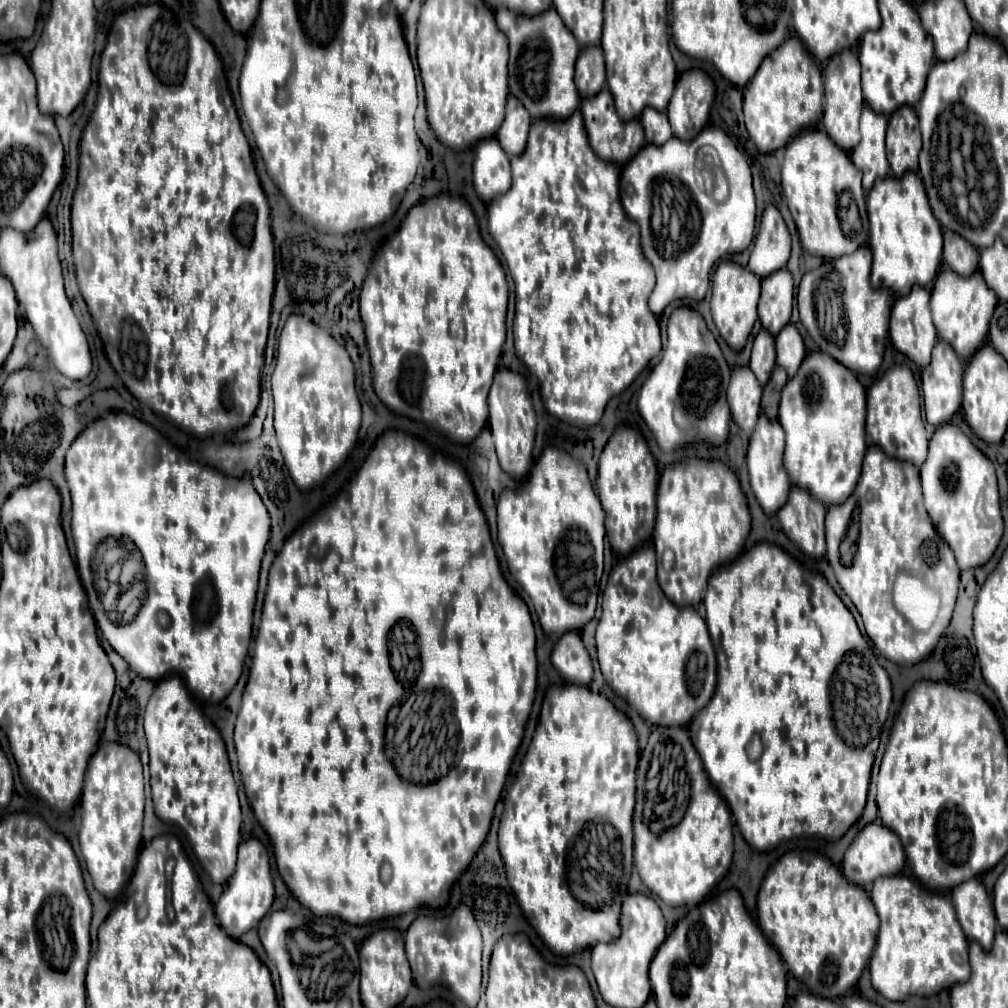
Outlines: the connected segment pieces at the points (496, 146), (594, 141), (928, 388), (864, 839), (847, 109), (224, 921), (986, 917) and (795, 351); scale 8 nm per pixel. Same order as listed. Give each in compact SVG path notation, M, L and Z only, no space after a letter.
M488 137L488 141L480 141L476 145L476 159L474 159L474 187L482 201L490 201L496 195L502 195L510 189L512 175L510 175L510 159L496 137Z
M606 87L600 93L596 93L596 97L592 97L592 101L580 101L580 111L584 115L590 145L594 149L594 153L604 161L618 163L622 167L646 143L644 141L644 129L640 129L638 119L636 121L620 121L616 107L614 107L614 101L612 101L612 93Z
M938 341L932 351L932 361L922 369L924 411L926 411L926 421L930 425L944 425L960 409L962 373L964 373L964 363L956 357L956 353L952 353L952 345L944 345L944 341Z
M876 821L876 823L868 823L864 829L858 831L848 851L844 853L844 861L840 867L842 867L844 877L850 883L866 887L880 875L900 873L904 863L906 863L906 857L904 857L904 847L900 845L900 839L896 837L896 833L892 833L892 829L884 829L884 825Z
M844 49L844 53L836 53L836 57L830 57L824 69L824 131L828 137L844 151L850 151L860 141L858 121L860 111L864 107L864 97L860 89L860 61L858 55L850 49Z
M250 837L240 843L236 871L228 879L228 885L224 887L216 903L218 923L232 939L238 939L242 933L258 925L258 921L270 911L272 901L274 901L274 885L272 885L272 875L270 875L270 865L268 865L268 853L258 839Z
M972 877L956 889L950 891L958 921L968 939L978 941L982 949L990 949L996 931L996 917L992 909L992 901L978 877Z
M788 323L776 335L776 355L778 355L776 357L778 365L782 365L788 371L788 377L794 377L796 369L800 369L800 365L802 365L806 349L804 349L804 341L802 341L798 329L792 323Z

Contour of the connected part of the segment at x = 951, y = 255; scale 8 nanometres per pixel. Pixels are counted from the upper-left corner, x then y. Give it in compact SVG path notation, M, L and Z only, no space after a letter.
M944 229L944 263L958 275L968 277L978 269L978 249L958 233Z

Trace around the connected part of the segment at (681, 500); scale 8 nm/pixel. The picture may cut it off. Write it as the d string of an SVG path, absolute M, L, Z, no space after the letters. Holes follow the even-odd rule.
M690 459L666 467L658 485L658 515L652 535L658 555L658 581L666 597L678 607L698 607L712 569L724 561L734 561L742 553L750 523L752 517L740 481L728 465ZM666 551L674 553L672 567L662 563Z

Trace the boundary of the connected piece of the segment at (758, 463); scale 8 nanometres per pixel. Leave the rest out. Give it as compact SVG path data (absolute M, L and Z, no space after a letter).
M762 413L760 421L756 423L756 429L754 429L752 437L750 437L746 463L748 463L752 491L754 491L758 503L762 505L766 515L774 515L780 509L780 505L784 505L784 501L788 497L790 481L788 481L788 473L784 473L782 455L784 455L784 431L782 431L782 425L778 423L778 419L768 421L768 417L764 417L764 413Z

